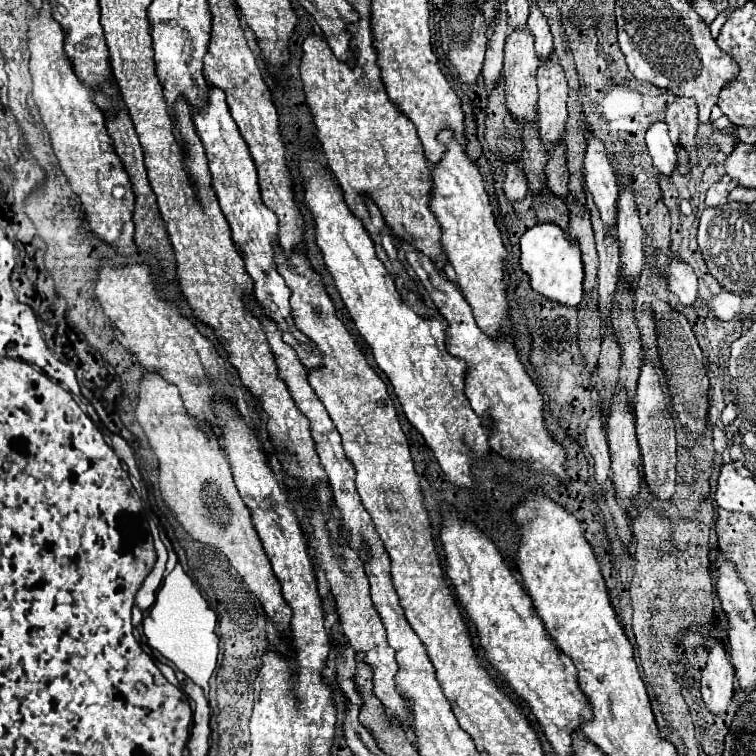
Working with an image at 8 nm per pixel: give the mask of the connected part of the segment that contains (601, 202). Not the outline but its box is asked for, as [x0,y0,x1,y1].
[585,135,619,235]

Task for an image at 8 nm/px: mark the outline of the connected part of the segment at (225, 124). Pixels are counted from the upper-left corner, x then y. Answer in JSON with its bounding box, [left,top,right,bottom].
[193,85,321,369]

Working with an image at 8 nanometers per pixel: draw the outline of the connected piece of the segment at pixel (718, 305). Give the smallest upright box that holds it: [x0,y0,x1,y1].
[693,291,741,321]

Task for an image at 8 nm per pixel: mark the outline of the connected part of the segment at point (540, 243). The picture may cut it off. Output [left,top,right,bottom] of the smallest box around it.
[521,223,583,305]

